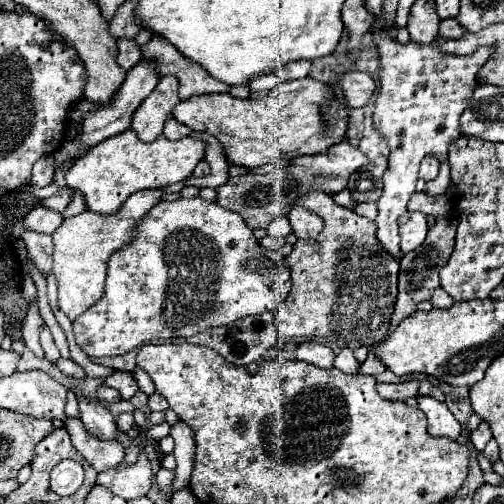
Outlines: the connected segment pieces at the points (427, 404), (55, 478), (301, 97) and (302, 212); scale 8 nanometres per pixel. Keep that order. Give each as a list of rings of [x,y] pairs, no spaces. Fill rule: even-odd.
[[[418,396],[418,408],[426,414],[428,434],[430,436],[444,436],[444,438],[458,438],[462,426],[456,422],[452,412],[446,408],[444,402],[438,402],[430,396]]]
[[[63,460],[52,469],[52,490],[60,496],[72,495],[83,484],[84,477],[80,463]]]
[[[312,78],[290,80],[278,84],[262,98],[240,100],[230,94],[202,94],[190,100],[180,100],[174,108],[174,118],[198,132],[212,134],[224,150],[228,164],[256,168],[280,158],[298,158],[304,154],[326,152],[346,136],[348,106],[334,96],[330,84]],[[322,106],[336,108],[336,124],[328,130],[322,124]]]
[[[294,206],[290,212],[290,224],[292,224],[292,230],[298,238],[314,238],[320,234],[320,230],[324,228],[324,220],[320,216],[316,216],[314,212],[306,210],[306,208],[300,208],[300,206]]]

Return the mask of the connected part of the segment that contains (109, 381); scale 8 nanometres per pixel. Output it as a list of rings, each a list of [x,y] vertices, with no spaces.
[[[114,372],[102,384],[110,386],[110,388],[116,388],[120,392],[122,400],[130,400],[138,392],[138,384],[136,384],[136,380],[128,372]]]

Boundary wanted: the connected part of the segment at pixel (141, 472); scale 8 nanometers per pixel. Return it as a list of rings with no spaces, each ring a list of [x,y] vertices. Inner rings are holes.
[[[142,454],[136,464],[132,466],[118,466],[110,468],[106,472],[100,472],[97,475],[96,482],[98,485],[108,486],[114,494],[122,496],[124,500],[130,498],[142,498],[148,494],[152,486],[152,466],[150,460]]]

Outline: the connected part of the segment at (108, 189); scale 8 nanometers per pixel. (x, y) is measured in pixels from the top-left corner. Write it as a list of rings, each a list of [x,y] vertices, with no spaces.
[[[126,130],[102,140],[84,156],[80,156],[72,168],[66,170],[66,182],[70,188],[84,196],[88,210],[102,216],[112,216],[120,210],[126,198],[138,190],[164,188],[190,178],[196,164],[204,158],[204,148],[204,142],[190,136],[180,140],[168,140],[160,136],[154,142],[144,144],[138,140],[134,130]]]

